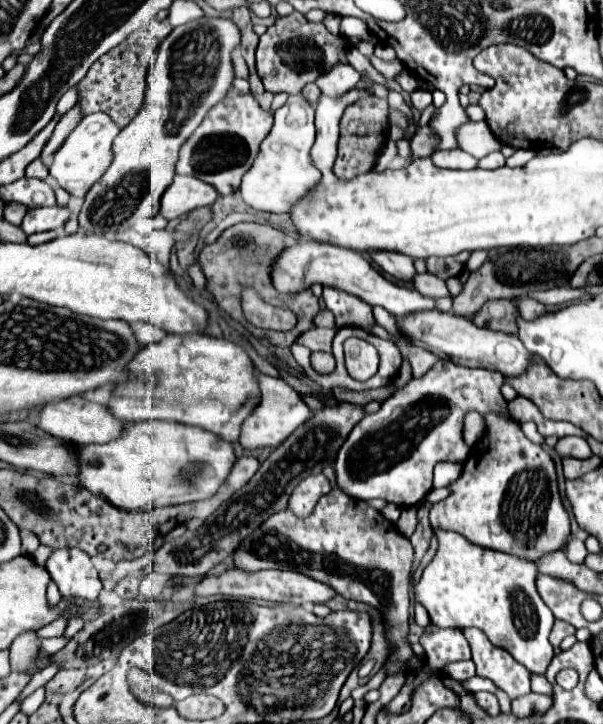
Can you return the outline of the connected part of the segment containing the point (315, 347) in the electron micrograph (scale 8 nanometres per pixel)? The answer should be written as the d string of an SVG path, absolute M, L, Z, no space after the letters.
M310 329L310 333L304 333L298 337L300 345L306 345L312 351L332 351L332 337L336 329Z

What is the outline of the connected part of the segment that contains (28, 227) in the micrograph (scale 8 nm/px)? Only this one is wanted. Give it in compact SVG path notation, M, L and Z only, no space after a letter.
M60 205L30 209L22 221L22 231L26 235L32 235L32 233L40 233L40 231L58 229L58 227L64 227L68 217L70 217L70 209L60 207Z

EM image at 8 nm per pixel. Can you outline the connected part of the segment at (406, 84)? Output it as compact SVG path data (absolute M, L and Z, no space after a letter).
M404 71L402 75L398 75L398 79L396 79L403 90L412 93L418 88L418 79L412 75L412 73L408 73L408 71Z

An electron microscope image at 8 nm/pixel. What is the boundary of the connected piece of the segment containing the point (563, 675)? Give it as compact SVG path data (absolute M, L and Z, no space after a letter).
M562 669L562 671L556 675L556 683L558 683L562 689L572 689L572 687L574 687L574 671L572 671L572 669Z

